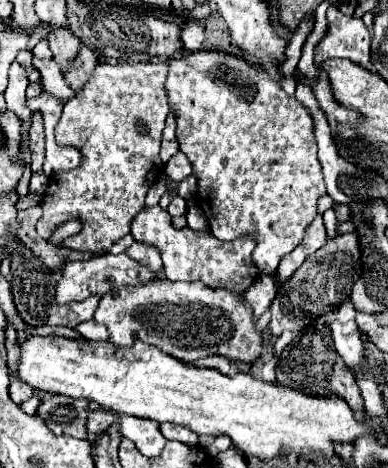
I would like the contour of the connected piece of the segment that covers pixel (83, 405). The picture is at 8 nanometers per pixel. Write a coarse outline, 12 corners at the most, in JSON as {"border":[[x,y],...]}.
{"border":[[51,396],[37,408],[49,430],[85,436],[89,400]]}

